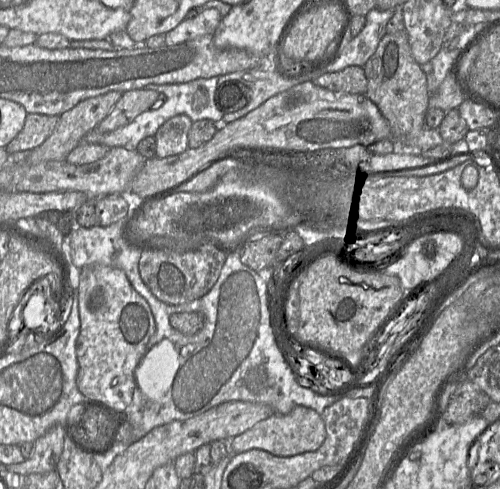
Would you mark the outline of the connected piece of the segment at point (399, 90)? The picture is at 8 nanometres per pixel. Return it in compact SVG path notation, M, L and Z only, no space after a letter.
M406 32L385 34L376 51L362 67L367 80L365 96L374 103L388 121L393 138L418 134L425 126L429 92L427 79L410 49Z

